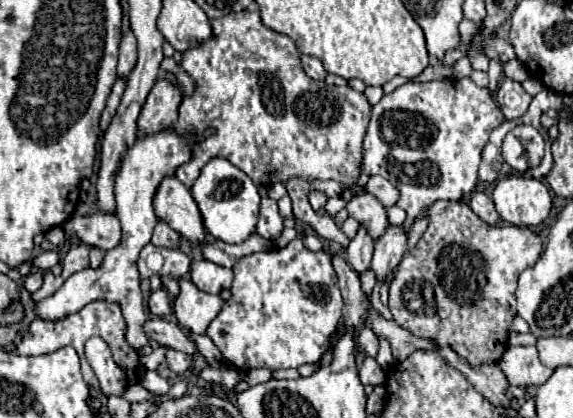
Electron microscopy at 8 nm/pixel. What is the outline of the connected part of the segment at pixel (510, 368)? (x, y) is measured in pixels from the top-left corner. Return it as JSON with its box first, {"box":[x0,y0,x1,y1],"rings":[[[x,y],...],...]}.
{"box":[498,347,552,389],"rings":[[[508,347],[498,361],[508,385],[522,389],[536,389],[550,375],[552,369],[540,365],[536,357],[536,347]]]}

